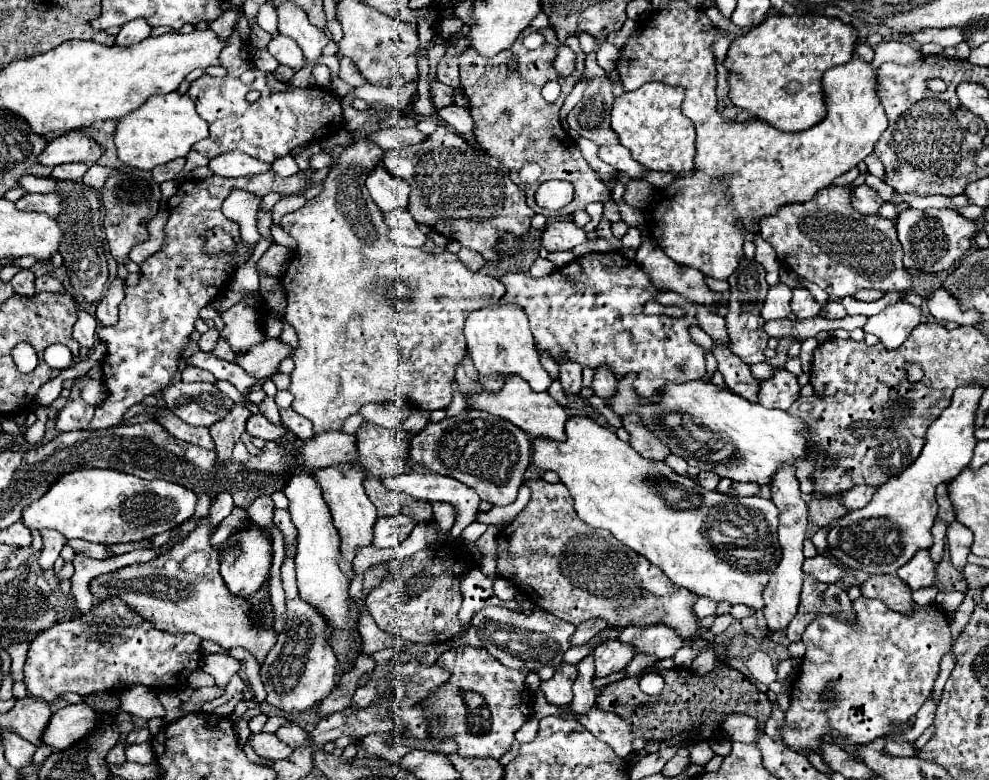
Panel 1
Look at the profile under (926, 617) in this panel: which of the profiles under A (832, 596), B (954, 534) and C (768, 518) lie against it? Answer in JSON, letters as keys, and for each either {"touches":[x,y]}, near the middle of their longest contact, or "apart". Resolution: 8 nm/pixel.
{"A":{"touches":[830,615]},"B":"apart","C":"apart"}

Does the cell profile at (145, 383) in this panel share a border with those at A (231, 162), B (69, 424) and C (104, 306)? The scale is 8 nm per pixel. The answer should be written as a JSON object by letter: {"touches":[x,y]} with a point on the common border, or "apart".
{"A":{"touches":[240,176]},"B":{"touches":[93,417]},"C":{"touches":[118,311]}}

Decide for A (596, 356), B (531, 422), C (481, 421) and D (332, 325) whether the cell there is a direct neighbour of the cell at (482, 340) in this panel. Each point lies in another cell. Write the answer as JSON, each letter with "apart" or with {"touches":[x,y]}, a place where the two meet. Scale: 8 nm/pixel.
{"A":{"touches":[526,319]},"B":{"touches":[514,375]},"C":"apart","D":{"touches":[468,316]}}

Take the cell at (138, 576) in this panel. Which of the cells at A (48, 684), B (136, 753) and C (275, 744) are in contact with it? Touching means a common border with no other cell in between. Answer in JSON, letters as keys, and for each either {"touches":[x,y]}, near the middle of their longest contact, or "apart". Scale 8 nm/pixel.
{"A":{"touches":[146,620]},"B":"apart","C":"apart"}

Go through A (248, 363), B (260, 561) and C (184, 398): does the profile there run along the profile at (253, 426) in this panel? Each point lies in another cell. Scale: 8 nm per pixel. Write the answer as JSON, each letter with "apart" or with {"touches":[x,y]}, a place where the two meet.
{"A":"apart","B":"apart","C":"apart"}

